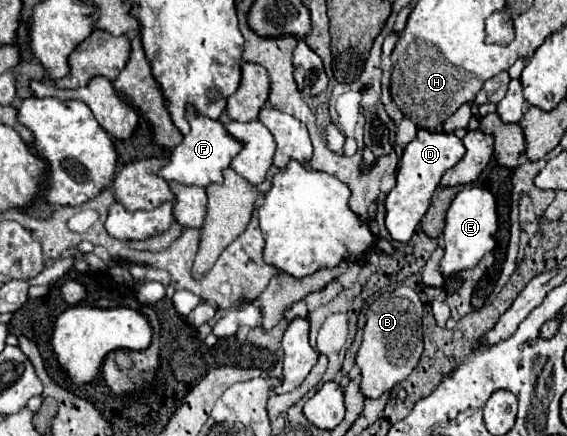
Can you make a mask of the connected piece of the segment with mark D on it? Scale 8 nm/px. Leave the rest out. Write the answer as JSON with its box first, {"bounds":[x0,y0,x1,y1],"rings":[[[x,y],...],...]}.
{"bounds":[384,129,466,243],"rings":[[[420,129],[418,137],[412,143],[408,143],[396,171],[396,185],[386,195],[386,201],[384,201],[386,229],[394,241],[406,243],[412,237],[420,219],[428,211],[430,199],[440,183],[440,177],[444,175],[446,169],[454,167],[464,157],[464,151],[466,149],[462,141],[454,133],[434,133],[426,129]]]}

